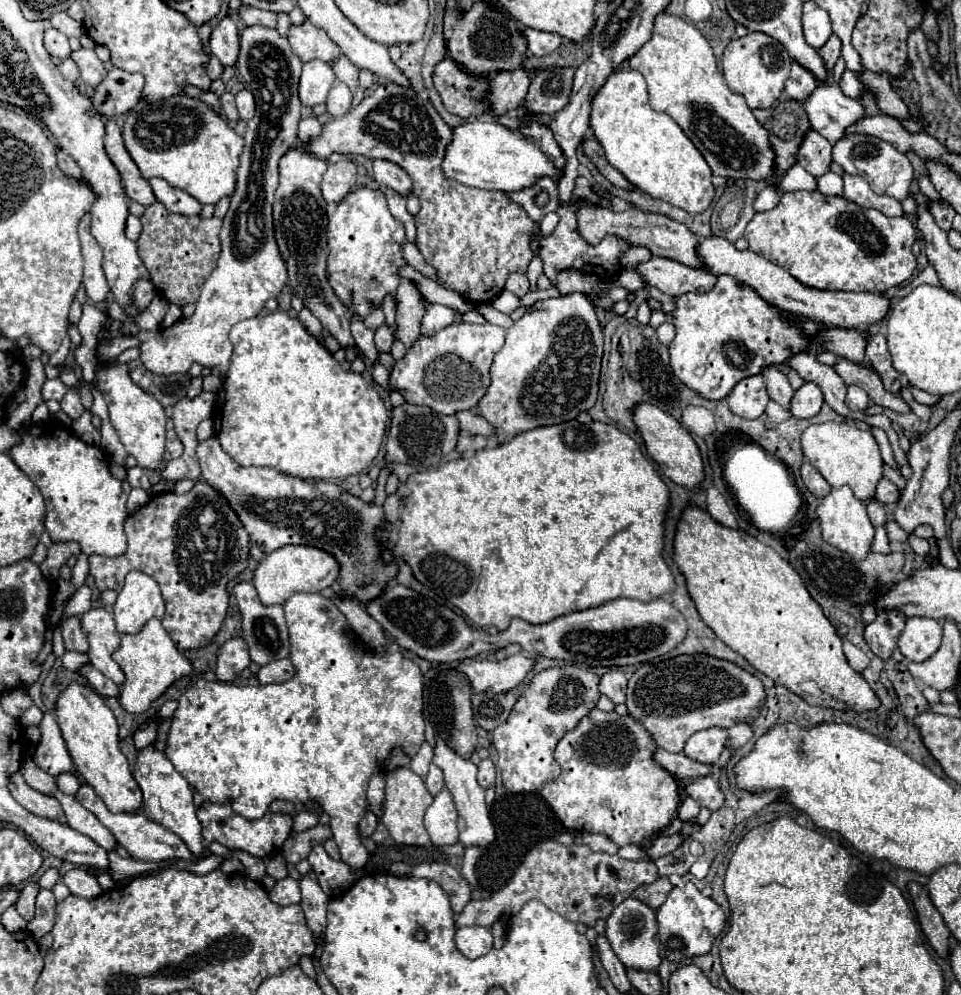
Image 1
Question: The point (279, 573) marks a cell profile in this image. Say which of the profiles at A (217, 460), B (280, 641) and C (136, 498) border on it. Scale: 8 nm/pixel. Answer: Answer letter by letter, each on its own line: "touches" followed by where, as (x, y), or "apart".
A: touches (316, 547)
B: touches (259, 597)
C: apart

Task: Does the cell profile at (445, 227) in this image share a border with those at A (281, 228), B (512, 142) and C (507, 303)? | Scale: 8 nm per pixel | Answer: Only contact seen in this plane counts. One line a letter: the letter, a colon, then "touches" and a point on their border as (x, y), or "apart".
A: touches (311, 155)
B: touches (459, 181)
C: touches (498, 296)

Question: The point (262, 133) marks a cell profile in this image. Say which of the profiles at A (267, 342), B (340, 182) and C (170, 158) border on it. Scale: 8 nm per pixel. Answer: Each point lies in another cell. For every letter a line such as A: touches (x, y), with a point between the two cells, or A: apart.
A: touches (231, 342)
B: apart
C: touches (238, 157)

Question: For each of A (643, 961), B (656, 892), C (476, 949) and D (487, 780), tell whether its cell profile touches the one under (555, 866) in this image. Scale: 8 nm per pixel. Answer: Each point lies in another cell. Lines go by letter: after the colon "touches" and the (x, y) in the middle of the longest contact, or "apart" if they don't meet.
A: touches (616, 906)
B: touches (644, 885)
C: touches (474, 925)
D: apart

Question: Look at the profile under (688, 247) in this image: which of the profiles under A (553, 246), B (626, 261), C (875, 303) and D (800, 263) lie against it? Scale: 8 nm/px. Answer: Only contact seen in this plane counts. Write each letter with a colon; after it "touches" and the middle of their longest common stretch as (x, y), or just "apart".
A: touches (603, 237)
B: touches (644, 247)
C: touches (697, 254)
D: apart

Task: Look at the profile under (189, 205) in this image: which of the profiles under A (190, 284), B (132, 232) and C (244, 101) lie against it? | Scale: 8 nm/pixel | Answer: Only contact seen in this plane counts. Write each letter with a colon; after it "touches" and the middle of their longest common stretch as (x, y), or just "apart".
A: touches (175, 213)
B: apart
C: apart

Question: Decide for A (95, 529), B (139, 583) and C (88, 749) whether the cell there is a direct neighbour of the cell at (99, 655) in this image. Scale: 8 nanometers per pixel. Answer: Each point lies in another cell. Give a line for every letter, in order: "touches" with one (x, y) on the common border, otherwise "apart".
A: apart
B: touches (114, 622)
C: apart

